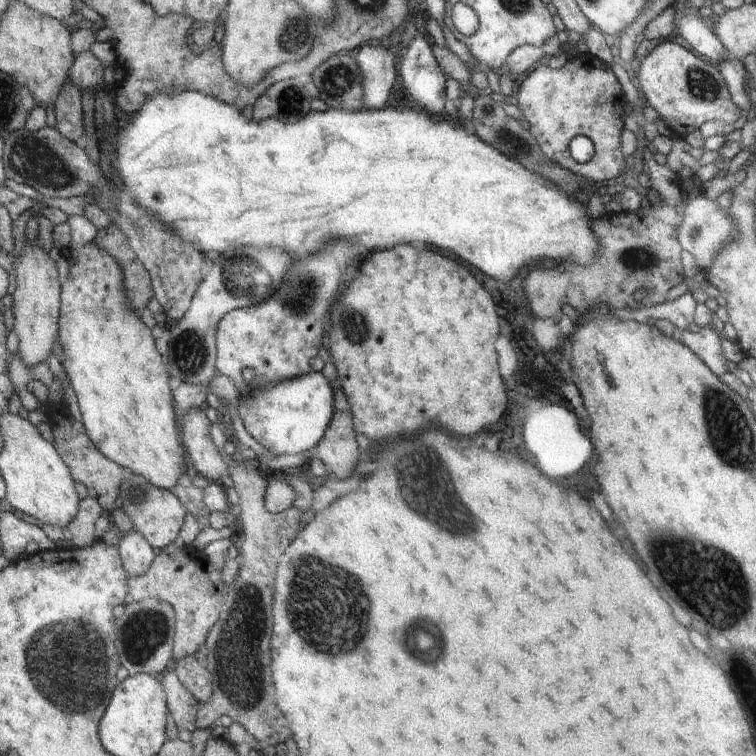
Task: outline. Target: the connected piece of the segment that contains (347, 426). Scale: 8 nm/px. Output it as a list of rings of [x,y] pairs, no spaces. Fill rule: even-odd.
[[[332,381],[331,384],[335,388],[335,414],[323,440],[314,447],[312,453],[332,470],[333,476],[346,478],[357,466],[360,452],[356,444],[351,402],[348,402],[347,395],[337,382]]]

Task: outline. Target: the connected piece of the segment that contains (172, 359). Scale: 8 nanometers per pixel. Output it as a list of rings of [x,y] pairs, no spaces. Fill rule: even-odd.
[[[232,246],[224,254],[218,254],[212,270],[203,279],[195,294],[187,315],[182,320],[170,323],[170,346],[168,346],[168,370],[184,383],[206,385],[215,378],[216,334],[219,321],[233,309],[250,307],[258,302],[266,302],[276,290],[280,278],[290,268],[290,256],[280,248],[248,248],[248,246]],[[246,252],[246,256],[242,256]]]

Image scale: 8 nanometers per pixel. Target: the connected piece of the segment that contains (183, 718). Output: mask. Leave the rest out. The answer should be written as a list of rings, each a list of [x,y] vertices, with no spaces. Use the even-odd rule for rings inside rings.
[[[171,667],[161,674],[161,682],[163,683],[163,690],[166,692],[170,716],[178,727],[179,740],[188,743],[196,729],[197,701],[180,683],[178,676]]]

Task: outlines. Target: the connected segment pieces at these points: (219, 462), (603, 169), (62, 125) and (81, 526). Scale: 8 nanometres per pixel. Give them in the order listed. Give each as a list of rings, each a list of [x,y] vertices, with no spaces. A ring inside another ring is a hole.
[[[202,408],[191,409],[181,418],[184,446],[192,460],[194,474],[205,477],[209,482],[216,482],[229,474],[229,466],[220,458],[210,438],[210,422]]]
[[[589,52],[580,53],[578,56],[568,59],[561,69],[553,69],[546,62],[539,65],[519,86],[517,107],[522,117],[530,124],[530,134],[536,139],[538,146],[548,159],[563,169],[568,169],[571,173],[599,183],[609,178],[621,178],[630,162],[622,154],[620,147],[627,105],[628,101],[622,94],[620,84],[616,80],[616,76],[612,74],[612,70],[604,64],[603,60]],[[576,136],[589,137],[595,146],[595,153],[588,162],[579,163],[569,154],[570,142]]]
[[[70,78],[64,86],[55,108],[58,121],[57,130],[65,138],[79,143],[82,143],[85,136],[81,95],[82,92]]]
[[[88,496],[79,503],[79,512],[68,530],[72,533],[72,547],[76,549],[86,549],[97,539],[95,534],[95,524],[101,515],[105,515],[100,504]]]

